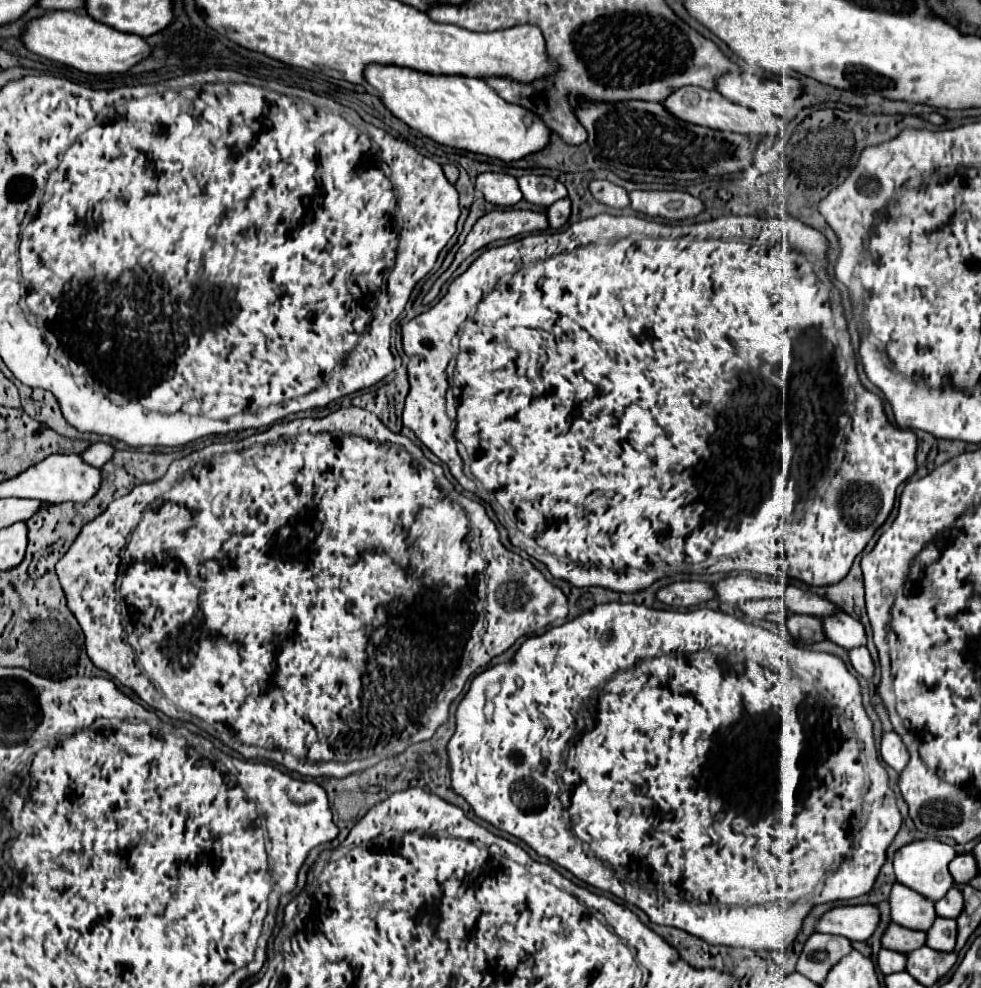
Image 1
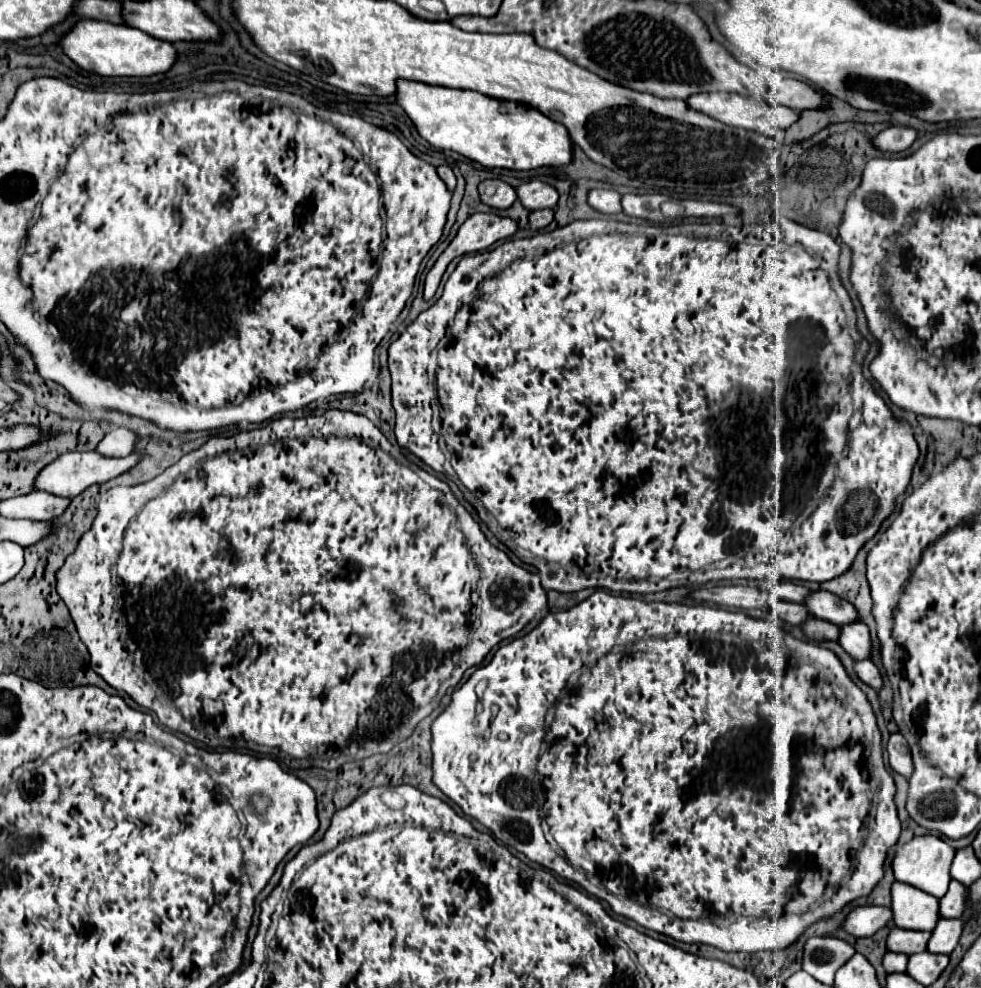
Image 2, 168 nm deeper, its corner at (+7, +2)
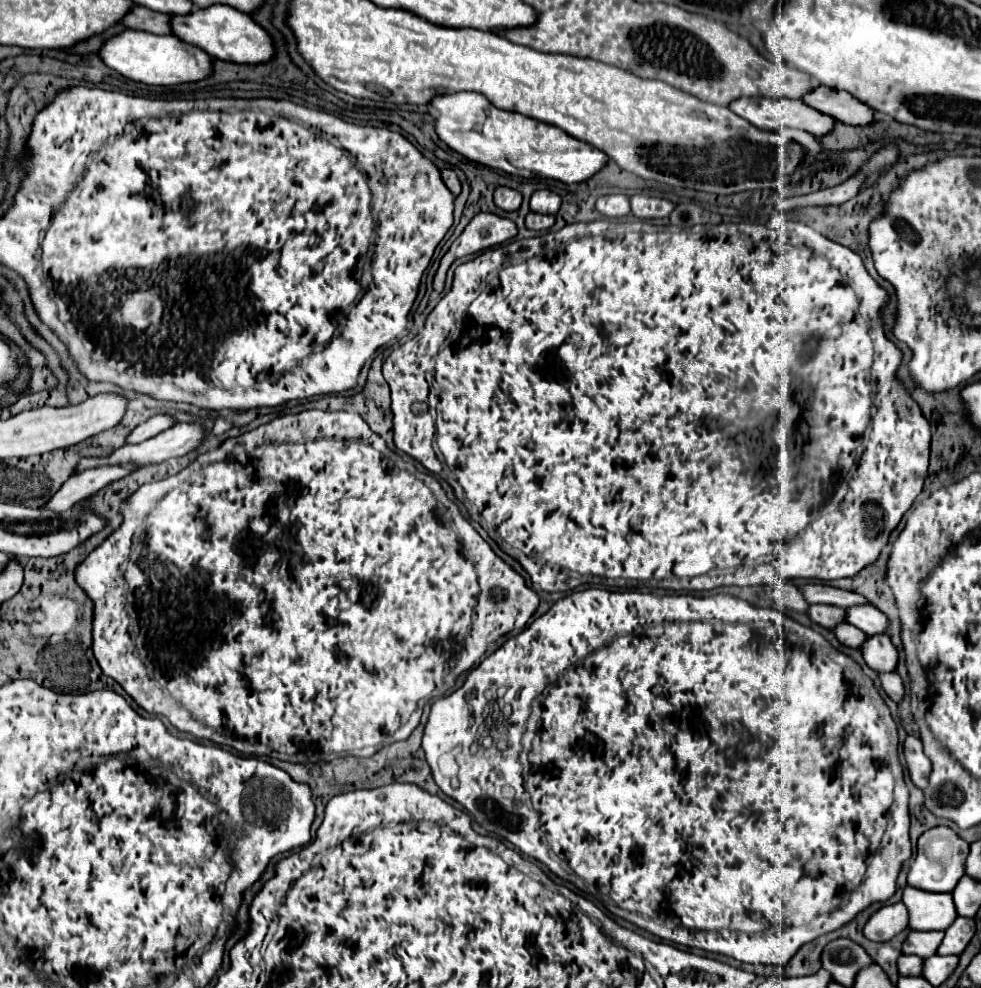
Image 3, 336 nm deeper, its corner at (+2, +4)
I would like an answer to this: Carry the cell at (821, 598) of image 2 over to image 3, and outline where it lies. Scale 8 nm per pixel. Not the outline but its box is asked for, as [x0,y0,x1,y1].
[846,605,890,637]

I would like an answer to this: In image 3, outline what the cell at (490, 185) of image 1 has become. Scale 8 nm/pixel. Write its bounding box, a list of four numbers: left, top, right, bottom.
[494,187,522,211]

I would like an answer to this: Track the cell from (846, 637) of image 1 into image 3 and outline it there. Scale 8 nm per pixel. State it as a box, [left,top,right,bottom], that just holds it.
[862,635,898,673]

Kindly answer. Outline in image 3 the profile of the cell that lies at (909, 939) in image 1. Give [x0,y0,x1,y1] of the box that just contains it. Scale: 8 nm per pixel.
[902,931,944,957]

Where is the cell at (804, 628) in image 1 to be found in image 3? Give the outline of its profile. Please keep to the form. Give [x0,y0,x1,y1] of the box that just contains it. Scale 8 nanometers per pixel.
[834,623,868,649]

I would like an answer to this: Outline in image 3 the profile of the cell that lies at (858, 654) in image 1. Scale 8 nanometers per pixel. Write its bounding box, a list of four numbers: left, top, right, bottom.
[880,673,904,703]

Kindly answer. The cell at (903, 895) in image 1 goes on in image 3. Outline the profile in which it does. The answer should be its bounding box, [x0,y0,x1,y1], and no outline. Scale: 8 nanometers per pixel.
[902,885,958,931]

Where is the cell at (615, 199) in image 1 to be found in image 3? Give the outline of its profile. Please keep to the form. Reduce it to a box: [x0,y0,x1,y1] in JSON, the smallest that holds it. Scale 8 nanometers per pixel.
[596,193,630,217]

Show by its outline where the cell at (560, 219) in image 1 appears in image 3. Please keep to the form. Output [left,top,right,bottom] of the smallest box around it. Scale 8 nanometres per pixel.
[526,211,554,231]

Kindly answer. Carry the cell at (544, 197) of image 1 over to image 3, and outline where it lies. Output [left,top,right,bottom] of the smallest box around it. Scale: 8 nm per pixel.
[530,191,560,215]

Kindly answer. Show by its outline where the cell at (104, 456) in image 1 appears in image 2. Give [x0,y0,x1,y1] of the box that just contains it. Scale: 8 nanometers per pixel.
[95,427,137,457]

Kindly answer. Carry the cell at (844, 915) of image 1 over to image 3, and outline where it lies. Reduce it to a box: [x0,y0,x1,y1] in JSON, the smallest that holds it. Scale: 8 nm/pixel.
[864,903,908,941]

